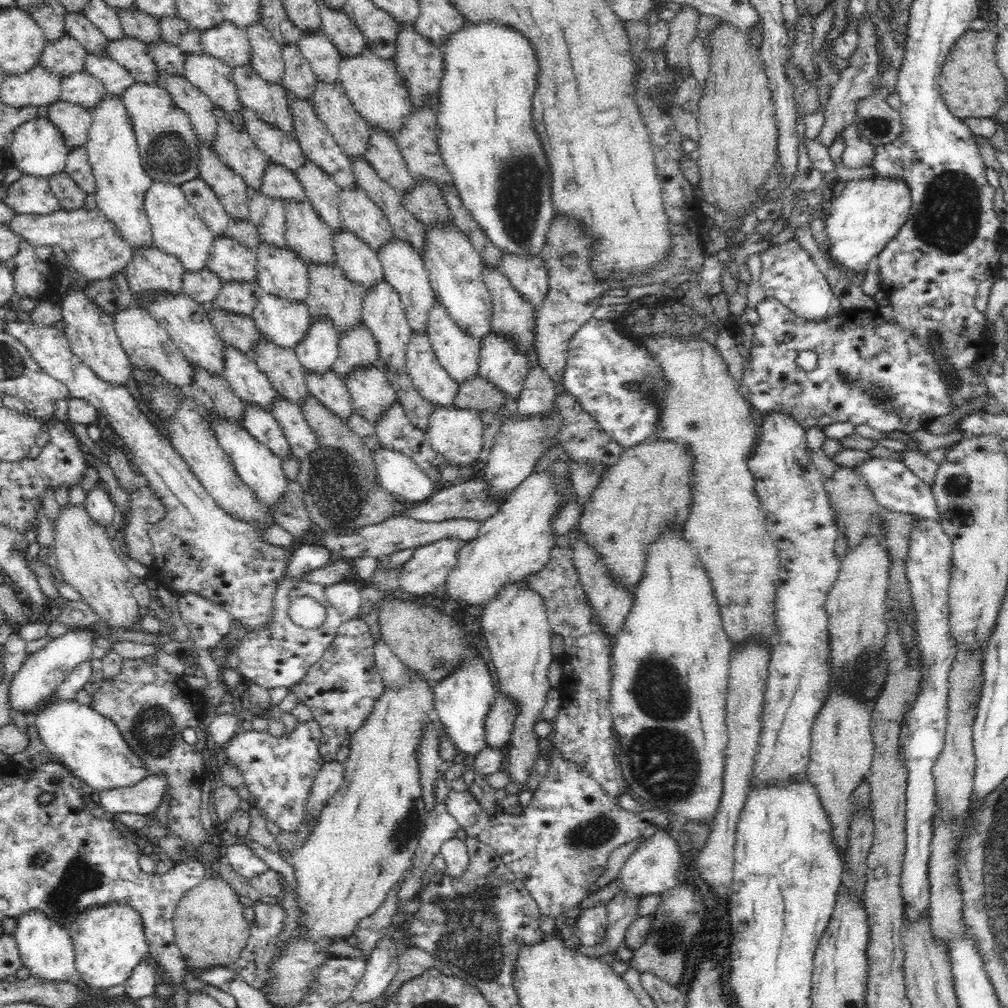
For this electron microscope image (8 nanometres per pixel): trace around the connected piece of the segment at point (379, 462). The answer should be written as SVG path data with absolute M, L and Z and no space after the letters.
M380 444L379 449L371 450L372 458L376 464L378 483L392 494L402 496L410 504L419 503L426 500L437 488L430 477L420 469L418 463L412 457L402 454L394 449L388 449Z

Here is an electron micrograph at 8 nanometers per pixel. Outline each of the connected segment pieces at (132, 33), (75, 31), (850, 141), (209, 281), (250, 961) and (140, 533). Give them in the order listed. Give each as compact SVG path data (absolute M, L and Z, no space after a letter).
M136 5L118 9L117 15L124 33L129 38L136 38L146 45L162 42L159 20L141 11Z
M66 11L64 24L66 26L66 33L75 40L78 40L88 53L95 54L97 58L102 58L102 56L107 55L107 37L84 13Z
M856 123L848 125L843 130L842 137L844 137L844 145L846 145L841 158L844 166L855 169L870 167L876 149L874 149L874 144L868 143L868 139L860 137L858 125Z
M208 267L197 271L184 269L181 290L194 301L208 305L216 298L222 283L223 280Z
M255 901L255 921L250 923L246 946L242 949L238 960L230 966L244 982L254 989L262 989L267 980L267 963L275 955L276 940L282 932L286 912L282 905L271 905Z
M148 485L131 494L129 516L126 517L124 528L128 556L149 569L154 563L153 543L149 538L149 531L154 524L162 520L164 513L164 503Z

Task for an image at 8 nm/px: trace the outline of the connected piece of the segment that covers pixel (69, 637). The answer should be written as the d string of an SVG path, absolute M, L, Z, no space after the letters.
M84 627L81 629L68 629L60 637L48 641L48 644L28 656L28 660L22 664L22 668L15 672L8 690L8 703L11 708L15 708L23 714L30 714L39 703L39 700L45 699L58 685L66 678L69 672L78 667L85 661L93 659L94 640L98 638L98 631Z

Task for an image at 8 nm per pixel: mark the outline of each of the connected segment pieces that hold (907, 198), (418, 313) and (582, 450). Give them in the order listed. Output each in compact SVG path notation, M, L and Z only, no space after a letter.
M874 176L850 180L840 196L827 204L826 244L828 253L848 274L867 271L874 258L892 240L910 216L911 194L904 180Z
M392 235L378 253L383 266L383 278L400 294L406 312L406 321L408 321L412 333L426 331L428 312L434 306L436 299L422 256L410 243L398 239L396 235Z
M558 393L555 398L555 409L562 415L558 443L569 454L569 460L582 461L586 465L600 463L606 468L610 468L615 462L618 462L619 456L624 449L622 445L604 432L600 423L583 409L581 403L578 400L576 401L572 394Z

